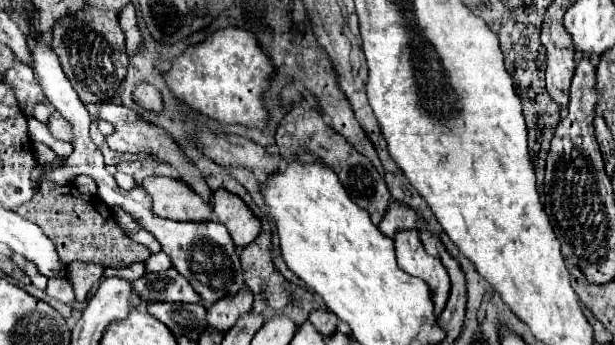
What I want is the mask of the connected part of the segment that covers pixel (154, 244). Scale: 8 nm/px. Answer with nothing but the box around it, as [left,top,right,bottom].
[124,231,162,253]

